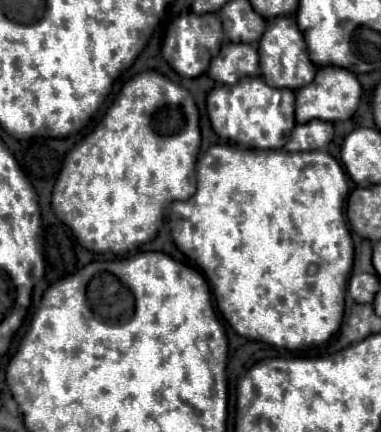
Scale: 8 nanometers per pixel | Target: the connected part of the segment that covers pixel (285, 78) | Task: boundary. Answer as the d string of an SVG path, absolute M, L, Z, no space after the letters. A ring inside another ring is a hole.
M274 17L268 21L268 29L260 39L260 69L264 81L272 87L288 87L288 89L300 89L312 81L316 75L316 65L308 59L308 49L304 35L300 33L294 17Z

